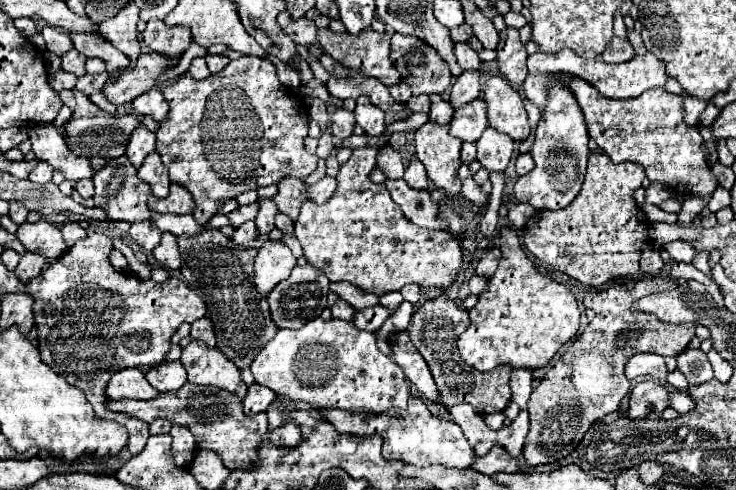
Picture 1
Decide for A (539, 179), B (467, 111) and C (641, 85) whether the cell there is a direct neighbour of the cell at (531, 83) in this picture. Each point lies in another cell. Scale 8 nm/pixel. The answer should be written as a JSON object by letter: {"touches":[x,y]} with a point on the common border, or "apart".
{"A":{"touches":[546,94]},"B":"apart","C":{"touches":[539,74]}}

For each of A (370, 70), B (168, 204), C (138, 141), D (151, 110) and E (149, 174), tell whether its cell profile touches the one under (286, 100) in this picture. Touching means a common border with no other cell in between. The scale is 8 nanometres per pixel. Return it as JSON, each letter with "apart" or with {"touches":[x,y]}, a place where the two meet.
{"A":"apart","B":{"touches":[188,193]},"C":{"touches":[155,142]},"D":{"touches":[168,107]},"E":{"touches":[164,165]}}

